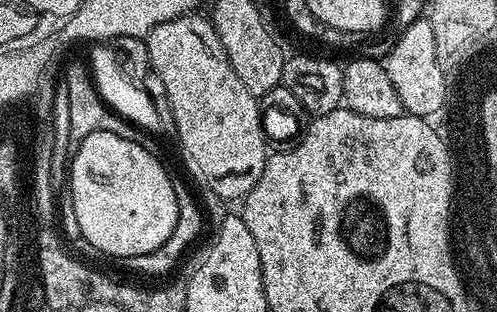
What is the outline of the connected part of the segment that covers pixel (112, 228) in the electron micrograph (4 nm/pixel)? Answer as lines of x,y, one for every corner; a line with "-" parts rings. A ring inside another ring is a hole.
117,130
88,133
81,144
76,145
67,168
67,188
74,196
75,222
80,238
86,240
97,252
105,256
142,256
152,254
171,238
177,221
177,193
169,172
157,161
158,157
135,141
121,137

